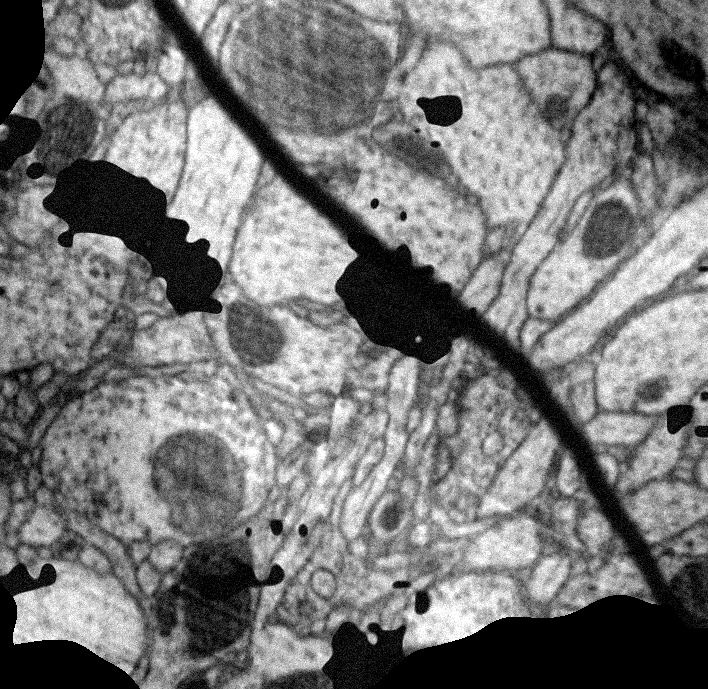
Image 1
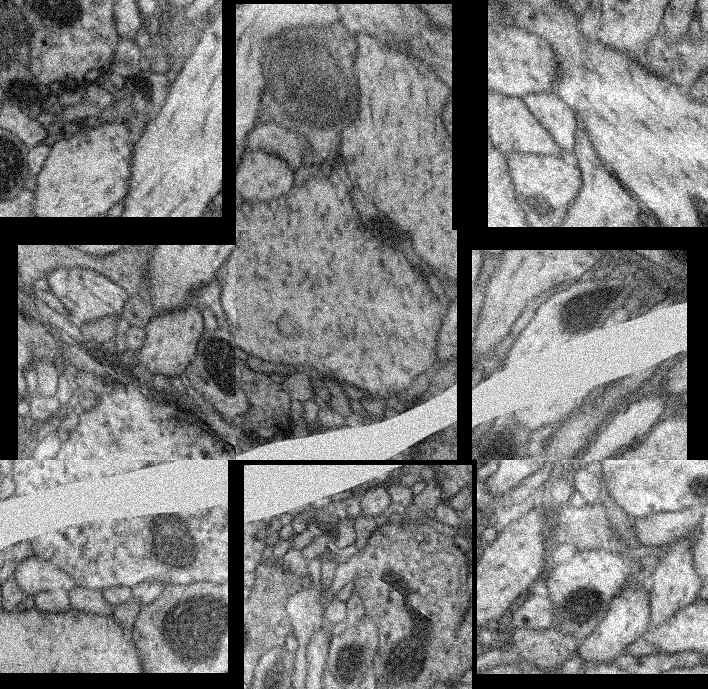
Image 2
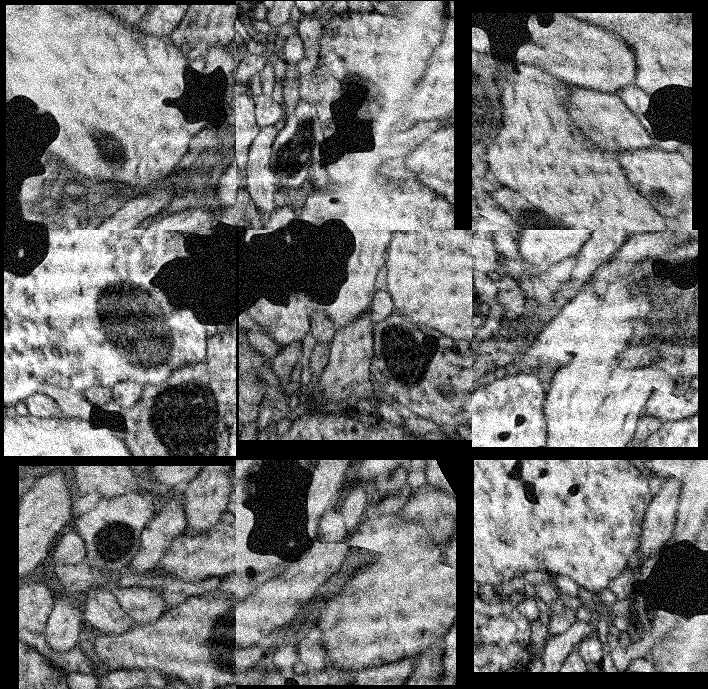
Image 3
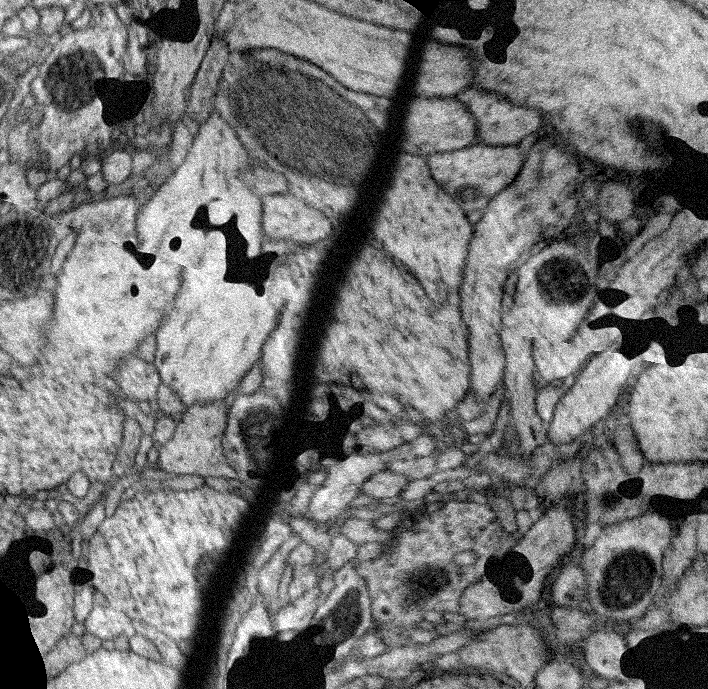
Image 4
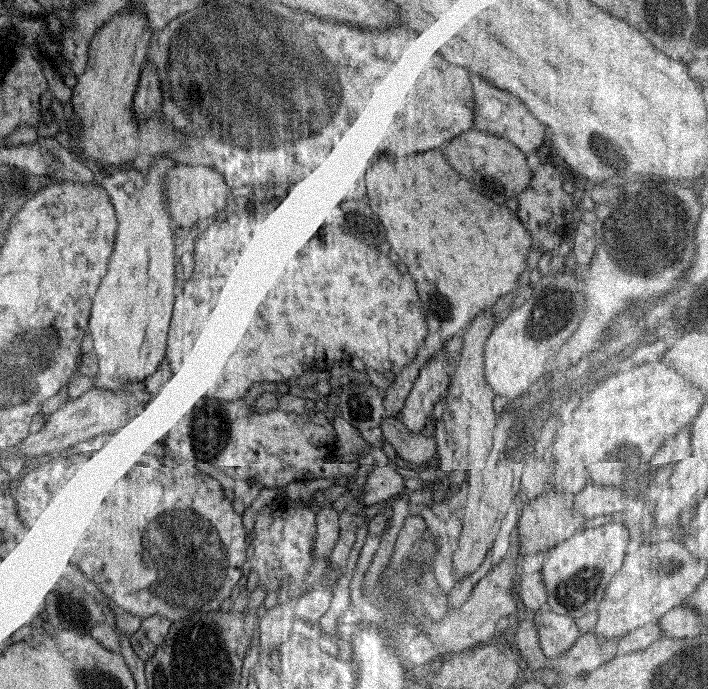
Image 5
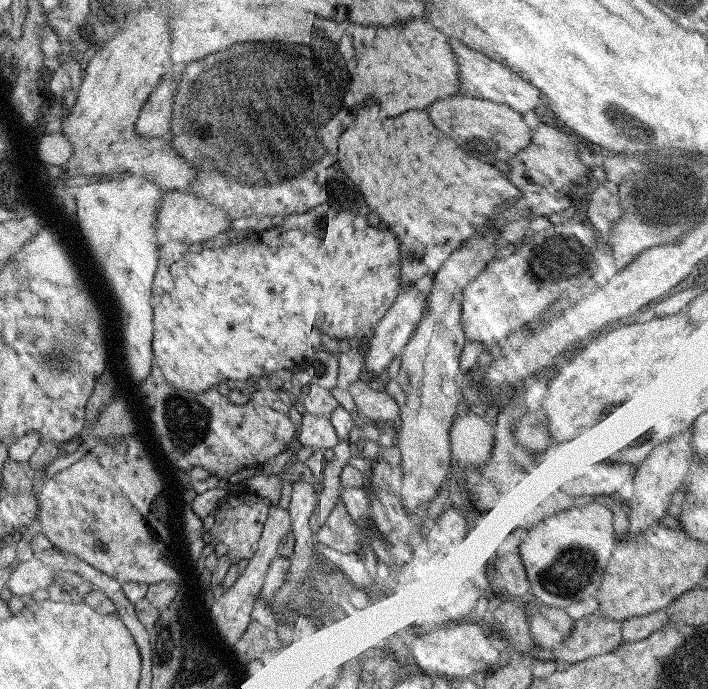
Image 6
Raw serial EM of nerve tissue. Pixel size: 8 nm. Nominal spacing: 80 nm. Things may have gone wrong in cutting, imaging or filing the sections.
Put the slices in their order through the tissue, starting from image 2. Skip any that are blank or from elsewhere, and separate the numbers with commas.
2, 3, 4, 1, 6, 5

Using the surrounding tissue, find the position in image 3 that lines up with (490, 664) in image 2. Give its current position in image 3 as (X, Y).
(25, 584)

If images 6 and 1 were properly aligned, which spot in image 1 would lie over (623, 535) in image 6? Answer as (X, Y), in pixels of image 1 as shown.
(618, 482)

